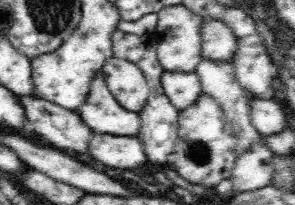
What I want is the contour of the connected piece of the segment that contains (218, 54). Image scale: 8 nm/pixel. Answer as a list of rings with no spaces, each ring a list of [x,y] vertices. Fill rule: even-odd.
[[[204,20],[202,57],[215,63],[232,64],[239,50],[238,36],[218,20]]]

